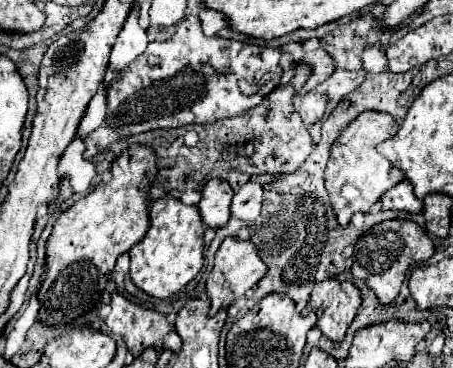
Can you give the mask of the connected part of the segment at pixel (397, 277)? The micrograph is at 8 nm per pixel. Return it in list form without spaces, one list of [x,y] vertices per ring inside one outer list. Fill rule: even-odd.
[[[386,220],[376,226],[372,226],[368,232],[360,236],[360,240],[354,244],[354,264],[352,264],[352,276],[366,282],[370,286],[380,304],[388,306],[400,292],[400,286],[406,278],[406,274],[426,262],[434,254],[434,244],[428,238],[428,234],[412,220]],[[404,240],[406,240],[406,252],[404,252]]]

